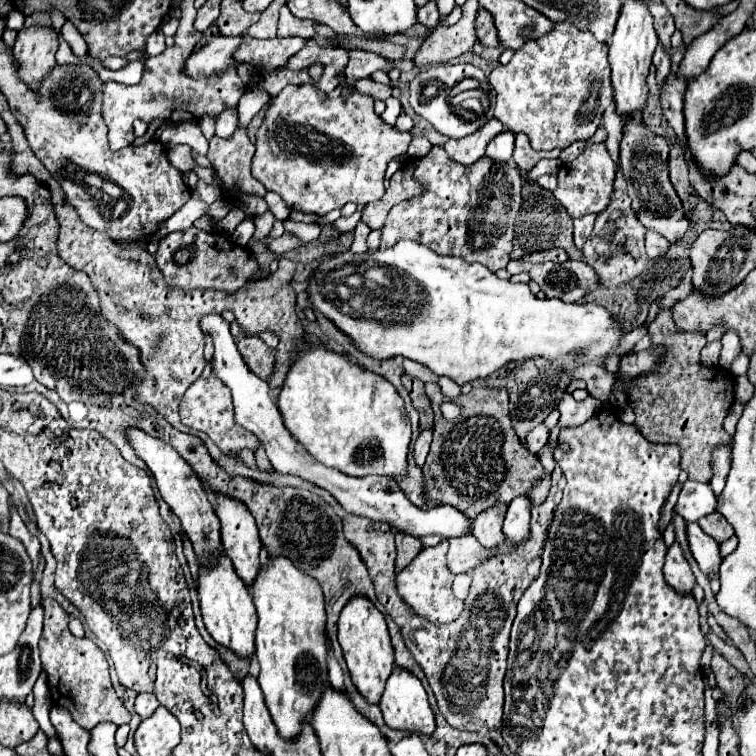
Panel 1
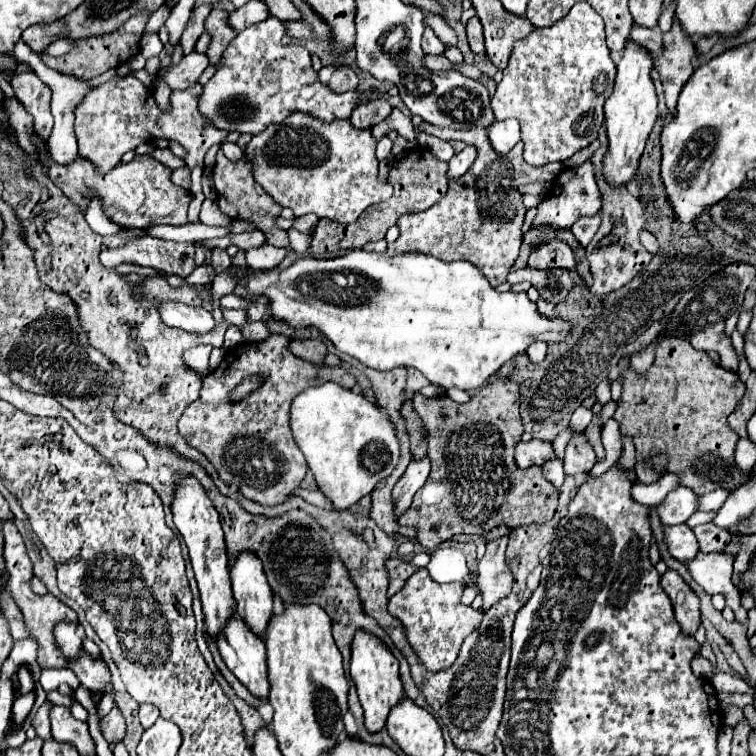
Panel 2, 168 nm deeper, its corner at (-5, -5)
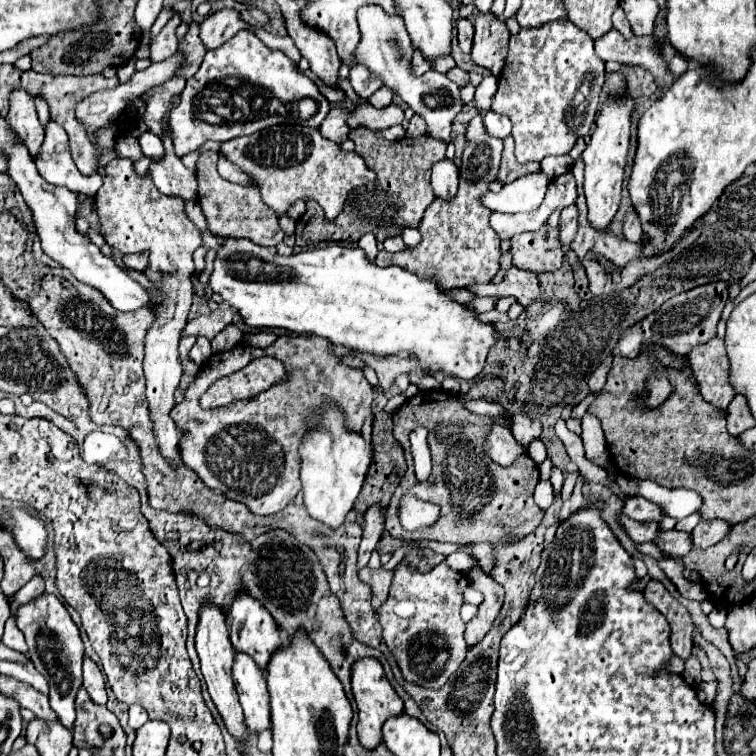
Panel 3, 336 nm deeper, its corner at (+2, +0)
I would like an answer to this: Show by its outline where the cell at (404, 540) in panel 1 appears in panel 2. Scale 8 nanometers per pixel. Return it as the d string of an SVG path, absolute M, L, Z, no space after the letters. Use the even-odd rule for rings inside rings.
M394 557L388 561L388 575L390 575L390 589L388 589L388 597L392 597L394 593L398 593L406 579L416 571L416 565L400 559L400 557Z

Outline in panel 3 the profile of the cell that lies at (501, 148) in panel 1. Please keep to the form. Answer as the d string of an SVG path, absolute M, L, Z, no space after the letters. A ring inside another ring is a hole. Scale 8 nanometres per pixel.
M489 110L489 112L485 112L483 122L485 122L487 132L495 138L505 138L505 136L511 134L511 120L503 114L497 114L497 112Z

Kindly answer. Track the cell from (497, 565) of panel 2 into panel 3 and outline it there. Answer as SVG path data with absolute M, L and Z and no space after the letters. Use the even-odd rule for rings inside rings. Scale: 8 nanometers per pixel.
M479 566L473 568L467 576L469 576L471 586L485 596L483 604L479 606L477 616L467 622L465 642L471 648L483 640L483 636L491 630L495 618L499 616L499 610L503 606L503 588L491 576L483 574L483 570Z

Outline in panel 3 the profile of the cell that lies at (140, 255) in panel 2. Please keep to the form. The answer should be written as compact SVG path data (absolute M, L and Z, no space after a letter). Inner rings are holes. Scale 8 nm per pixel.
M143 252L143 254L125 254L123 264L129 270L139 270L141 272L147 266L147 252Z

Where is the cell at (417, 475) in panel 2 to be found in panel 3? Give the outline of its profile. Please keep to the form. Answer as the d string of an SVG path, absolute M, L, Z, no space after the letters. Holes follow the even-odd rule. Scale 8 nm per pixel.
M369 508L369 514L365 514L365 530L363 530L363 540L359 544L357 570L367 566L369 556L379 542L379 536L381 536L381 530L383 530L383 524L385 524L383 520L385 520L385 510L383 508Z

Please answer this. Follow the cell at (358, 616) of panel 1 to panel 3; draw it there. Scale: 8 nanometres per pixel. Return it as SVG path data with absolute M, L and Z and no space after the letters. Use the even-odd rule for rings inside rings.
M375 658L357 660L357 664L353 666L351 686L353 686L353 696L355 696L355 702L357 702L357 710L359 710L359 722L357 722L359 744L365 750L373 750L381 742L381 728L383 728L383 724L389 718L403 714L403 700L397 696L397 692L393 690L393 686L385 678L383 666Z

